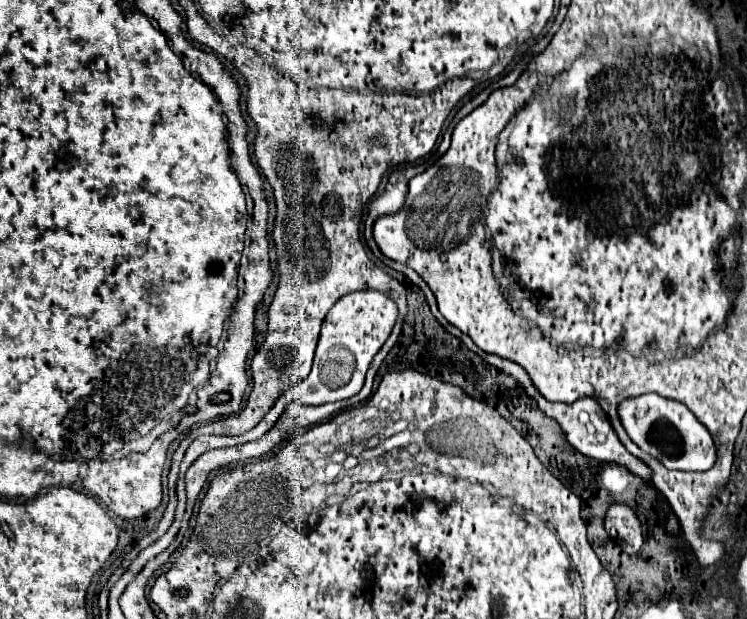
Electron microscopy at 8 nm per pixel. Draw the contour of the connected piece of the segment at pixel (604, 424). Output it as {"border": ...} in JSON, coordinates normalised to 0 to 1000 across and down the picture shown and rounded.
{"border":[[[776,645],[776,648],[768,648],[763,654],[758,651],[742,651],[739,654],[739,674],[750,683],[750,690],[755,693],[760,712],[766,716],[766,722],[771,722],[776,732],[782,732],[784,738],[793,738],[798,745],[819,745],[819,748],[827,748],[833,754],[838,754],[843,764],[859,771],[867,784],[873,784],[873,761],[862,751],[862,745],[857,745],[854,738],[846,738],[846,732],[841,732],[835,725],[835,719],[830,716],[830,709],[825,706],[825,696],[819,693],[817,680],[814,680],[814,670],[806,664],[806,658],[793,645]]]}

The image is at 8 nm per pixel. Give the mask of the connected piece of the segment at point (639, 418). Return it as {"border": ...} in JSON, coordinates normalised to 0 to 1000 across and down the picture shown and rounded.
{"border":[[[865,635],[849,645],[838,645],[830,654],[830,677],[843,709],[876,735],[894,758],[908,761],[948,761],[959,748],[959,719],[948,693],[908,648],[889,645],[878,635]]]}

